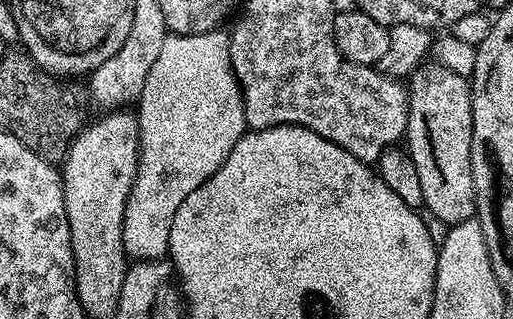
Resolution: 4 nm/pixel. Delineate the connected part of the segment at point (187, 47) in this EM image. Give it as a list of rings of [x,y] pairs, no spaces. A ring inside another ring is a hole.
[[[222,28],[203,34],[167,33],[160,57],[152,64],[148,80],[144,80],[144,92],[136,103],[136,117],[142,147],[138,150],[136,180],[124,208],[124,248],[131,259],[144,262],[167,257],[168,236],[180,204],[217,172],[220,164],[228,160],[232,148],[236,148],[242,135],[247,133],[242,88],[230,63],[229,33]]]

